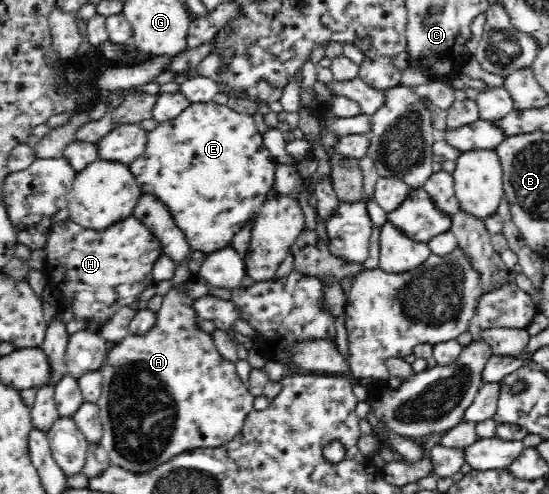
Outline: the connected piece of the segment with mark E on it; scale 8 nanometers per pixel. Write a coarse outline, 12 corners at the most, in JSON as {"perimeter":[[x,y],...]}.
{"perimeter":[[195,102],[129,165],[193,251],[229,247],[278,164],[253,117]]}

